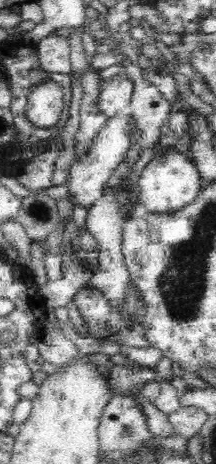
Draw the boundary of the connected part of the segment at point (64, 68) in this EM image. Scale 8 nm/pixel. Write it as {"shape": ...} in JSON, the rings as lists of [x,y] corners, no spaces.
{"shape":[[[58,35],[42,38],[35,44],[41,61],[41,68],[49,74],[69,74],[72,72],[70,48],[67,39]]]}

